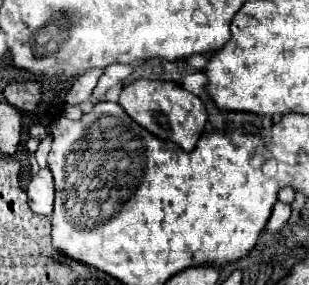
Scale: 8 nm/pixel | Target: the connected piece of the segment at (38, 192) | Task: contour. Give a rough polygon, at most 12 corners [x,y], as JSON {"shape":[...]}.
{"shape":[[41,168],[27,186],[29,206],[35,214],[53,212],[53,176]]}

